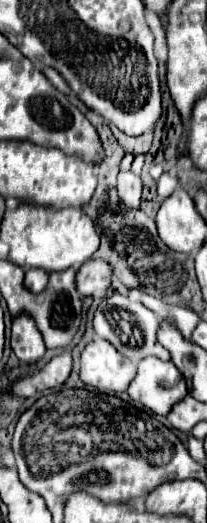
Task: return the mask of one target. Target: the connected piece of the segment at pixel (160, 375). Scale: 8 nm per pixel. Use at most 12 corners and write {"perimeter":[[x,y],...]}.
{"perimeter":[[138,362],[128,396],[158,416],[188,394],[172,362]]}

